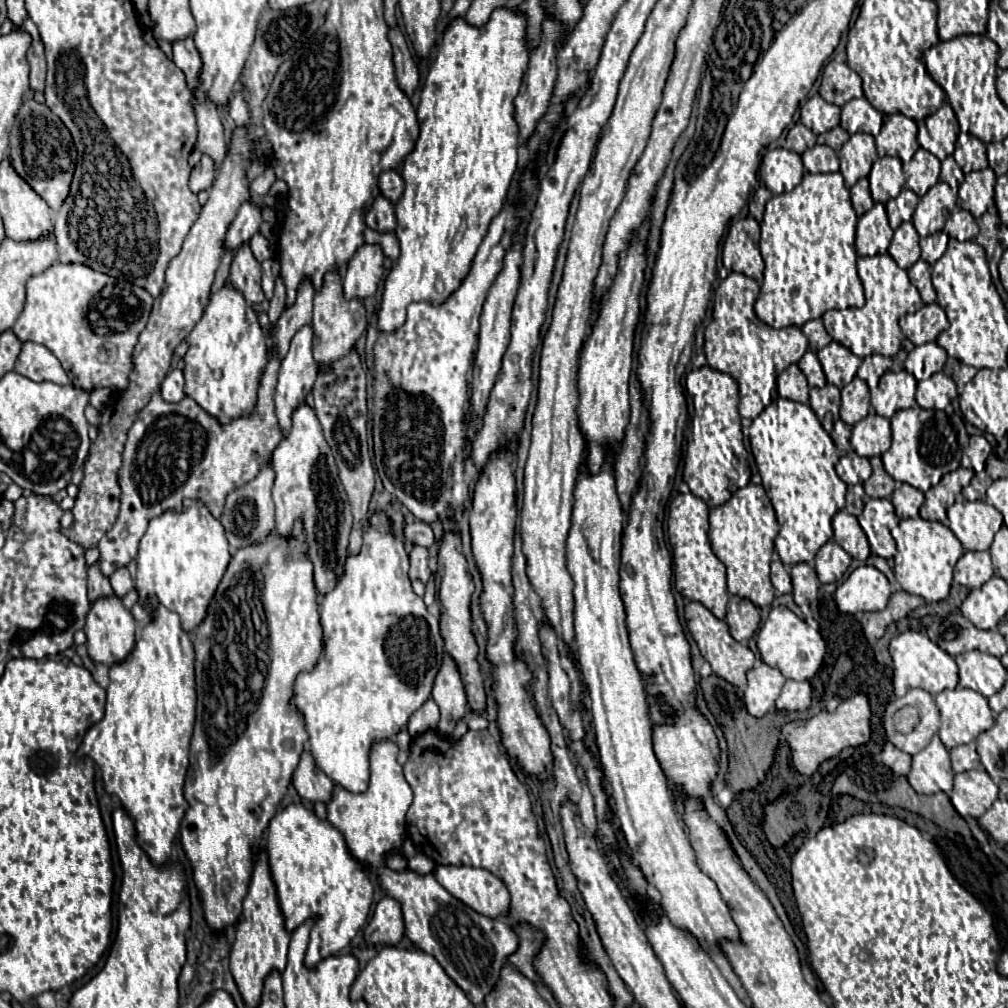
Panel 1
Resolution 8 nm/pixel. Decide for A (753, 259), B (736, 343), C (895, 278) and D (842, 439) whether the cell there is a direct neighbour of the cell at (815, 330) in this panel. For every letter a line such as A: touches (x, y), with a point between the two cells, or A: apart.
A: apart
B: touches (805, 337)
C: touches (826, 329)
D: apart

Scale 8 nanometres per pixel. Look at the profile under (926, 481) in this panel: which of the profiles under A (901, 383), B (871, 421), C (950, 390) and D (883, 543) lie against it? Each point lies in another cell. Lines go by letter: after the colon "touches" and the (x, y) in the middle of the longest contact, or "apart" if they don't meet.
A: touches (903, 408)
B: touches (891, 438)
C: touches (929, 409)
D: apart

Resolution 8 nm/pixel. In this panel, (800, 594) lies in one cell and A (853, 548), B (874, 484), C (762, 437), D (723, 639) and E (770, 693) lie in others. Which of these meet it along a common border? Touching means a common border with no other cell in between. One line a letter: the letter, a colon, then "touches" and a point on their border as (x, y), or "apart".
A: apart
B: apart
C: touches (800, 562)
D: apart
E: apart

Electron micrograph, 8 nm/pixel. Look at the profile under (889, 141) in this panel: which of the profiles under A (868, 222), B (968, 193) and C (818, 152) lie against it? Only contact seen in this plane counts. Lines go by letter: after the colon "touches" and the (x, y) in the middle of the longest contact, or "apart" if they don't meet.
A: apart
B: apart
C: apart

